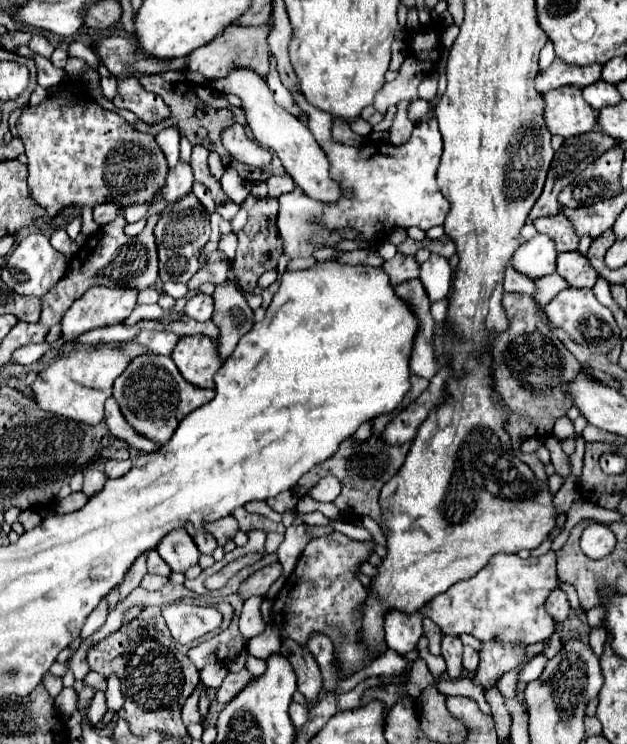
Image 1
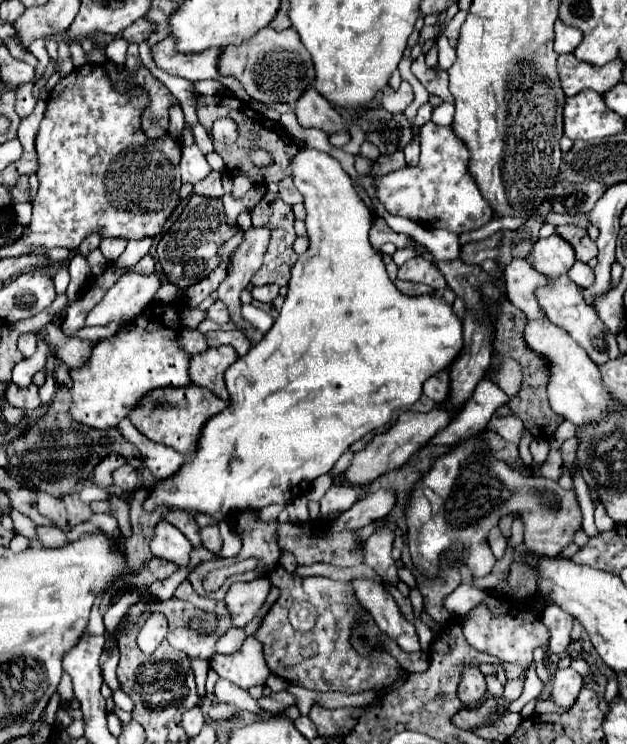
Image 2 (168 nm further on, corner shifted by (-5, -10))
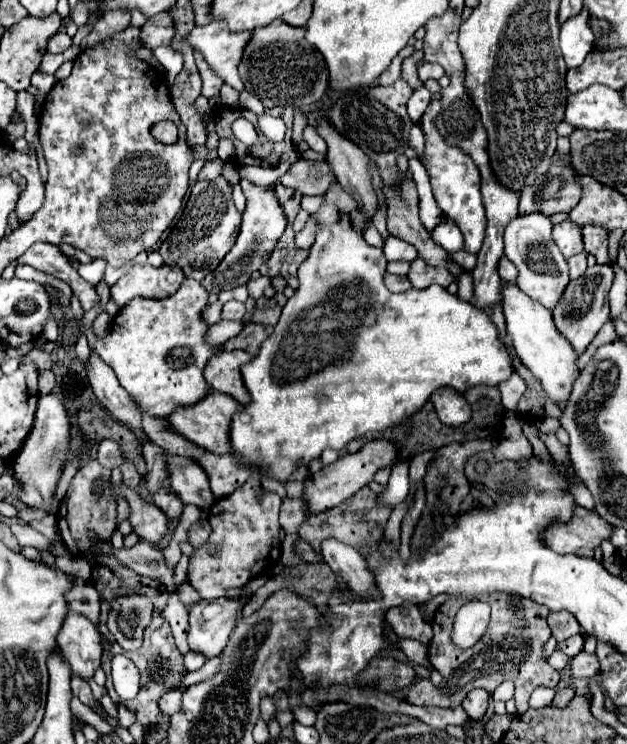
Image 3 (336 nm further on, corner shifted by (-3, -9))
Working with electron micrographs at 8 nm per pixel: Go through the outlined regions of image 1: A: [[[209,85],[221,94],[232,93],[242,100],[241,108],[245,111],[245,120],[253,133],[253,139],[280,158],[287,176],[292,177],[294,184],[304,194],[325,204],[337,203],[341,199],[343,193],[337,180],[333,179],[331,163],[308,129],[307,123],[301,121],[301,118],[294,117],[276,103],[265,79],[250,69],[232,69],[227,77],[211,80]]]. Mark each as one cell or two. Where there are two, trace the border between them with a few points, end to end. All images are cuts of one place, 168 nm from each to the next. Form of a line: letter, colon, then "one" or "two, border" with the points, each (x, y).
A: one

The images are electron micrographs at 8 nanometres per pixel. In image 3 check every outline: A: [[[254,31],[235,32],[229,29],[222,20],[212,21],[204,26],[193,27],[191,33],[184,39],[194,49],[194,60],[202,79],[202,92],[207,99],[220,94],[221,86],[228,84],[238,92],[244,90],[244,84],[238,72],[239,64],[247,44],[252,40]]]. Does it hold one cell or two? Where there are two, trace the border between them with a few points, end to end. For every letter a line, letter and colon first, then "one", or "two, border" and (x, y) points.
A: two, border (194, 49), (196, 48), (202, 54), (208, 65), (224, 83)

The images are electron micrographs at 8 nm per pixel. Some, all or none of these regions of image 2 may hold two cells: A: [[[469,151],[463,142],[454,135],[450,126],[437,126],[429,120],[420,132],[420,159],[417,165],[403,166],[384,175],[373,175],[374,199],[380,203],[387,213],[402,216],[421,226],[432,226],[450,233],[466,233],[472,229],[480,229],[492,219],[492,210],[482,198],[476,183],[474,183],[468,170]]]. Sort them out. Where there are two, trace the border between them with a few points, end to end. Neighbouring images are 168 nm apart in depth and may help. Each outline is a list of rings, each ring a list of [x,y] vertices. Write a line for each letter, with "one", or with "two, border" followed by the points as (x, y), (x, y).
A: one

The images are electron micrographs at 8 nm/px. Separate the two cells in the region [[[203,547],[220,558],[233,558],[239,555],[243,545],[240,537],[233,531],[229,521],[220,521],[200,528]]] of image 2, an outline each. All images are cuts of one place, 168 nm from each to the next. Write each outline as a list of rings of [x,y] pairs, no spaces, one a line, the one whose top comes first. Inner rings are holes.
[[[229,521],[217,522],[217,526],[219,527],[223,541],[223,547],[221,547],[222,549],[217,553],[217,556],[223,559],[229,559],[239,555],[243,543],[240,537],[236,535],[237,533],[233,531],[233,527],[229,525]]]
[[[217,523],[200,528],[202,546],[215,554],[219,553],[223,547],[222,536],[219,531]]]

